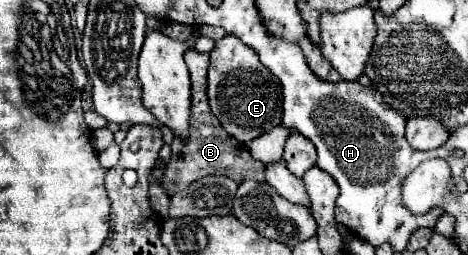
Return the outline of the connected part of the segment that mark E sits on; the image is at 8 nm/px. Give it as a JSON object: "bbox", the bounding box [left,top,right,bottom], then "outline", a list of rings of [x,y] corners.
{"bbox":[209,35,283,143],"outline":[[[225,35],[223,39],[215,41],[209,59],[209,107],[231,137],[247,143],[281,125],[283,95],[279,91],[279,81],[271,75],[271,71],[267,71],[267,67],[261,65],[251,47],[247,47],[237,35]]]}

